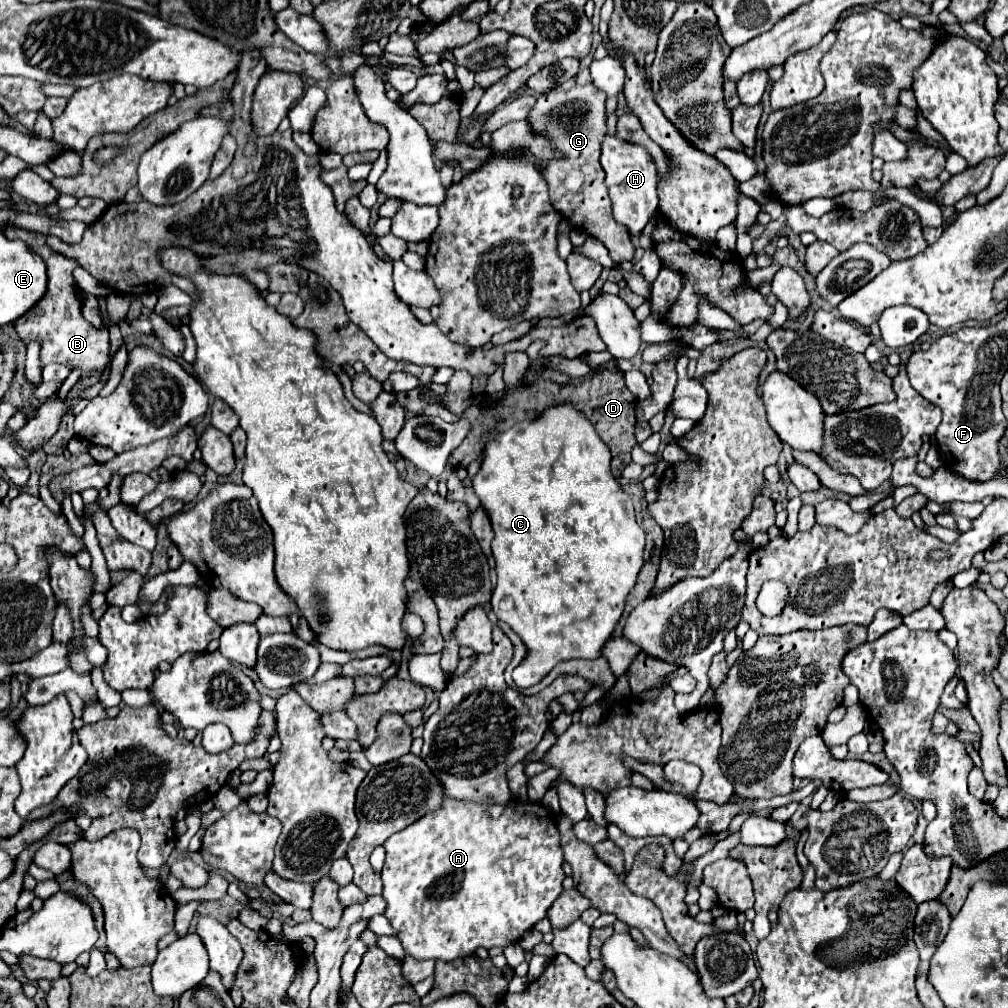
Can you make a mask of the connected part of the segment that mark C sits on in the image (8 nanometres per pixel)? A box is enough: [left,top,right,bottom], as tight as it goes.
[472,400,644,688]

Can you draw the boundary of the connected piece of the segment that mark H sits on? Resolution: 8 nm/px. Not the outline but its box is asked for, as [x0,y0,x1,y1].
[602,138,658,236]

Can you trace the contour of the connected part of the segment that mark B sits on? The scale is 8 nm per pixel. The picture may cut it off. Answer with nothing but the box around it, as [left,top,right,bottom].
[4,228,110,372]

